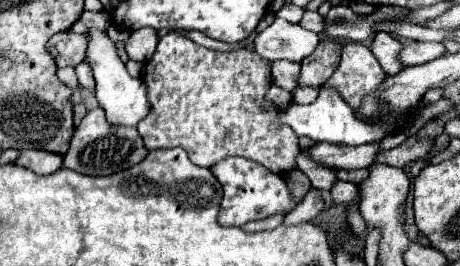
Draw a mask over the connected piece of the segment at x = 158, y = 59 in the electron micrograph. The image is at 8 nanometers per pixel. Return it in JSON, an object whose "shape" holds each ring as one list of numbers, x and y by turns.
{"shape":[[171,32,159,40,153,58,147,62,143,80,147,84,151,112,137,126,137,130,149,150,181,146,189,154,189,160,203,168,211,168,215,162,227,156,243,156,255,160,277,174,285,174,297,166,297,136,289,126,277,124,279,110,275,104,265,100,265,92,271,86,271,64,263,60,255,50,237,48,229,52,219,52]]}

